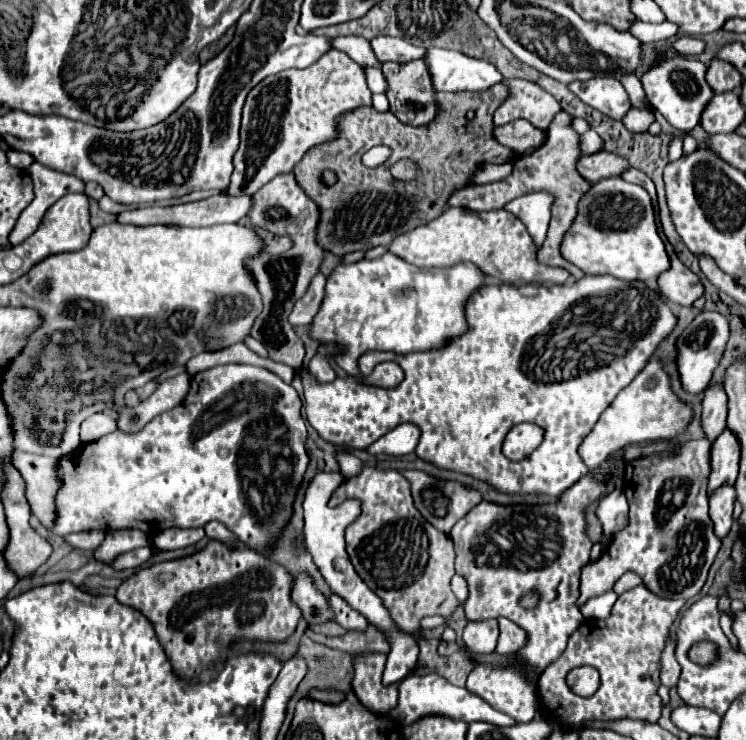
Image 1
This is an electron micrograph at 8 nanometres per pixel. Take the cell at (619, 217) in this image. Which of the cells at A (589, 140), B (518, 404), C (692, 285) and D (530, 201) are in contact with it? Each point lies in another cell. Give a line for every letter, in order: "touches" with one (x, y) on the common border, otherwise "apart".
A: apart
B: touches (608, 275)
C: touches (664, 271)
D: apart

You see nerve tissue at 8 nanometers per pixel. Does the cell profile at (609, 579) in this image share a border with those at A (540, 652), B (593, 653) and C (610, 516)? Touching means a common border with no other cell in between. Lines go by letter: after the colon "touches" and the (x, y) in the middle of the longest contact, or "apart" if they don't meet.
A: touches (579, 584)
B: touches (661, 595)
C: touches (627, 512)

